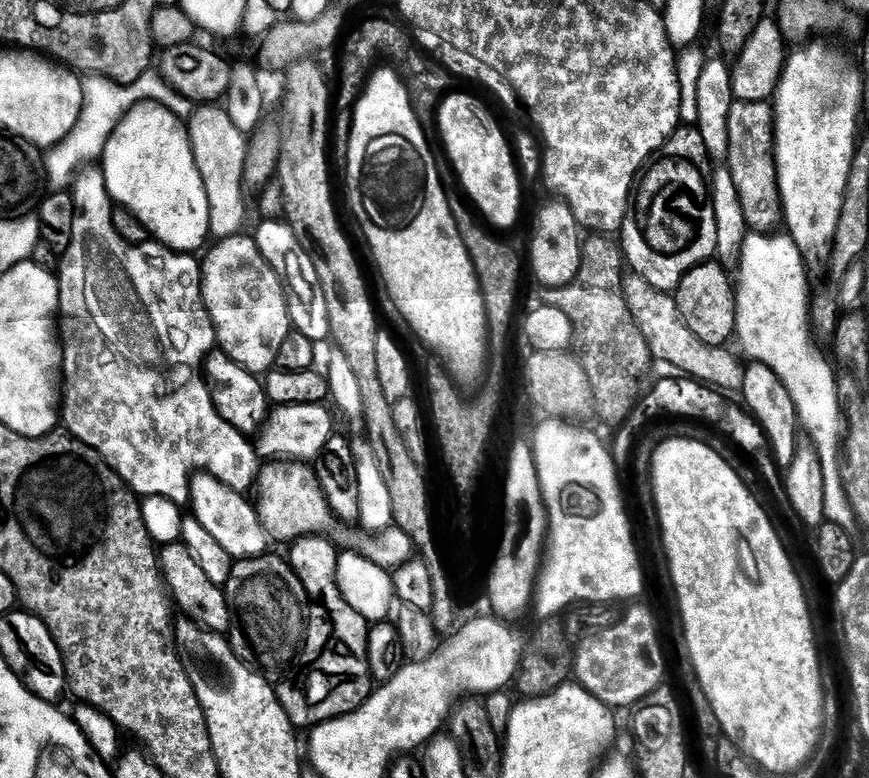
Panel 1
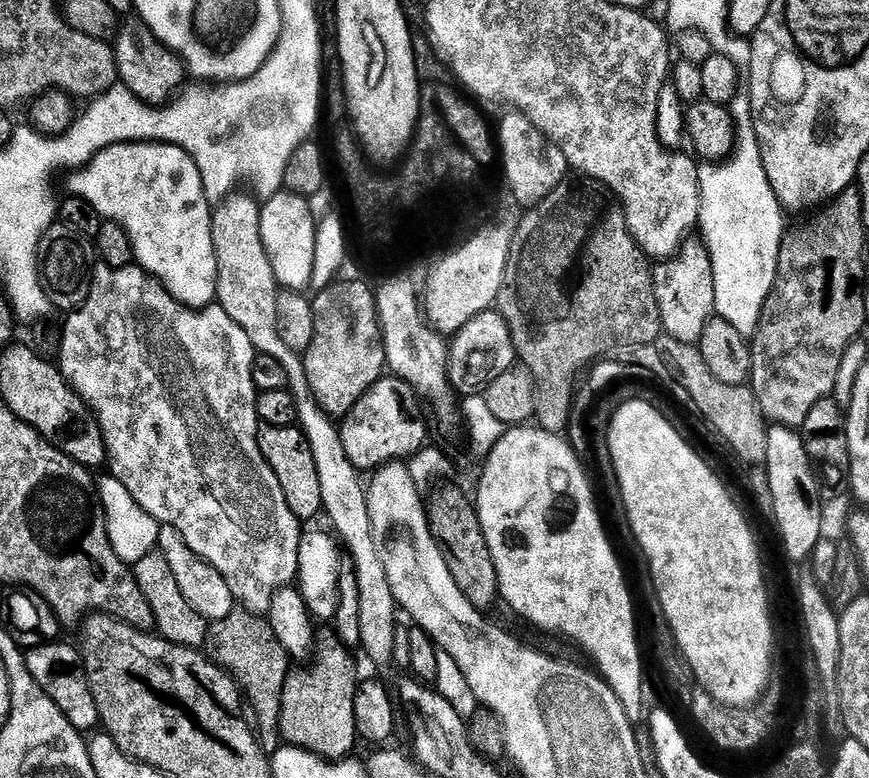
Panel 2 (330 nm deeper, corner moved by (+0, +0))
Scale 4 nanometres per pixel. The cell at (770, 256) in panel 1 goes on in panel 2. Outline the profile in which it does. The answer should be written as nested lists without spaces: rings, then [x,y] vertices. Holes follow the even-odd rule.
[[[747,107],[735,109],[737,145],[727,162],[708,162],[700,168],[700,218],[698,228],[704,231],[703,243],[708,246],[710,262],[714,270],[715,315],[721,316],[738,334],[751,338],[760,325],[760,315],[764,309],[772,287],[776,285],[778,254],[786,231],[786,213],[780,207],[778,198],[766,178],[764,163],[760,160],[760,147],[756,145],[756,131],[752,125],[752,114]]]

